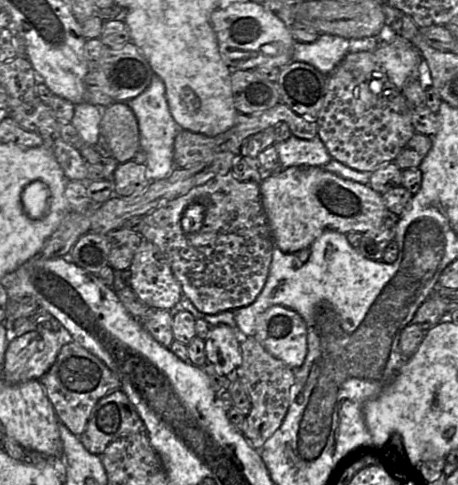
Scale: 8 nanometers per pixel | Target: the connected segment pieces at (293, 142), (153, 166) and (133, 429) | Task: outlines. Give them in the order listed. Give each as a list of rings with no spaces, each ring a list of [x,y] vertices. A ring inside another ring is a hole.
[[[291,135],[284,142],[275,143],[274,147],[279,155],[279,169],[292,166],[323,167],[333,159],[318,136],[305,140]]]
[[[153,75],[146,90],[125,103],[131,108],[138,121],[140,148],[147,156],[146,177],[150,182],[162,180],[174,169],[174,140],[181,128],[170,113],[164,82],[159,76]]]
[[[116,390],[96,403],[79,439],[86,450],[100,456],[112,441],[136,433],[146,434],[145,424],[126,394]]]

